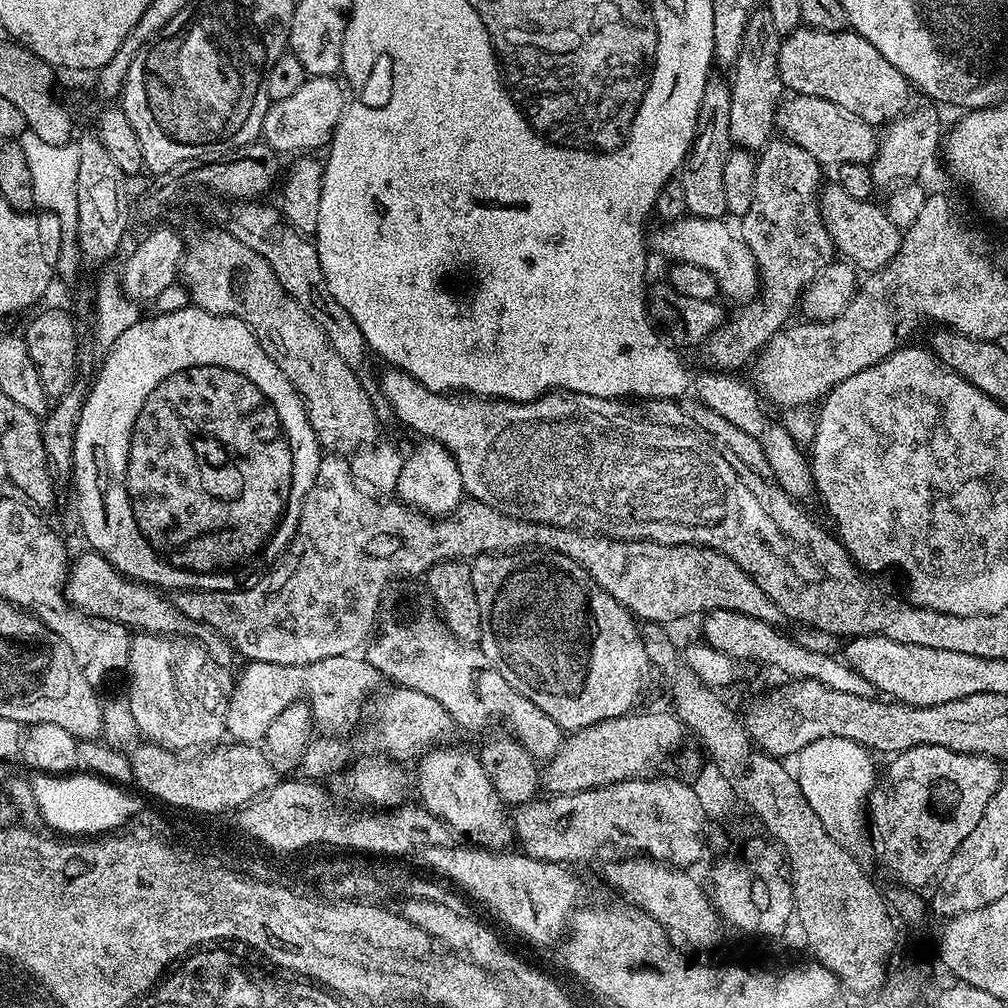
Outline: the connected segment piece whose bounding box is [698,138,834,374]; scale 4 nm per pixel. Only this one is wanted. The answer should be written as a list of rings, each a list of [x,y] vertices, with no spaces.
[[[779,139],[767,143],[759,153],[756,162],[754,202],[750,210],[746,210],[746,214],[738,220],[738,234],[744,239],[746,246],[750,246],[754,262],[760,267],[762,298],[755,302],[741,303],[737,307],[740,309],[733,316],[731,313],[727,323],[710,333],[708,339],[698,348],[701,358],[708,363],[709,369],[719,370],[725,374],[735,373],[740,370],[736,368],[742,367],[743,364],[751,365],[757,359],[758,353],[768,345],[768,341],[789,323],[788,315],[792,312],[792,304],[794,308],[798,297],[808,284],[834,260],[834,245],[820,213],[818,193],[822,187],[822,179],[820,180],[822,166],[793,140]]]

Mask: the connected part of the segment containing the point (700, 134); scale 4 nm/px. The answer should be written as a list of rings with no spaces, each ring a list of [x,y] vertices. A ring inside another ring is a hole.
[[[713,75],[706,82],[706,90],[702,94],[702,106],[700,117],[696,123],[696,137],[692,139],[692,146],[688,150],[688,158],[684,161],[684,167],[678,173],[678,179],[682,190],[686,194],[687,215],[706,218],[707,220],[719,220],[729,215],[726,206],[726,194],[722,190],[722,178],[726,174],[726,158],[732,152],[734,143],[730,132],[730,104],[731,83],[727,79]]]

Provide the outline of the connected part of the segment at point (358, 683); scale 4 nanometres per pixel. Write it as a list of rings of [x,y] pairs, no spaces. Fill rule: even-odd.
[[[360,654],[322,658],[302,666],[282,666],[278,662],[257,660],[249,660],[243,666],[245,668],[236,676],[236,685],[233,688],[231,685],[224,719],[225,733],[237,744],[259,745],[265,739],[270,722],[286,706],[300,701],[311,705],[317,729],[325,728],[328,734],[344,734],[359,720],[361,723],[362,709],[382,684],[380,672]],[[272,682],[276,690],[272,690]]]

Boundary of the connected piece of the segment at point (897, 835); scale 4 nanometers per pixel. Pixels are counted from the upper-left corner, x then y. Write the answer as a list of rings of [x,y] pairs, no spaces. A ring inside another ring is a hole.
[[[923,744],[922,746],[914,746],[905,752],[897,752],[891,757],[892,765],[888,768],[888,776],[892,779],[892,788],[884,789],[881,786],[873,787],[870,797],[870,820],[876,823],[876,832],[882,840],[882,862],[887,870],[892,873],[893,878],[906,885],[908,888],[920,888],[918,886],[926,885],[931,879],[932,881],[939,875],[941,869],[944,868],[949,858],[953,856],[954,850],[961,845],[962,839],[974,830],[974,826],[978,825],[979,819],[982,818],[983,811],[986,810],[987,803],[990,798],[999,789],[1002,781],[1001,761],[993,759],[990,756],[983,755],[978,752],[955,752],[946,746],[938,746],[937,744]],[[932,804],[936,808],[944,811],[944,816],[932,816]]]

